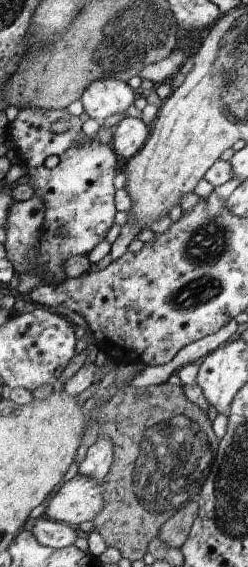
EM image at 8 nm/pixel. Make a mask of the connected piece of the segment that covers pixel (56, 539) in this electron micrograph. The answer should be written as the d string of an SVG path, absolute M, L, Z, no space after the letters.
M41 515L24 523L24 529L33 533L41 545L52 548L64 548L74 544L75 538L81 534L78 529L65 522L50 520Z

